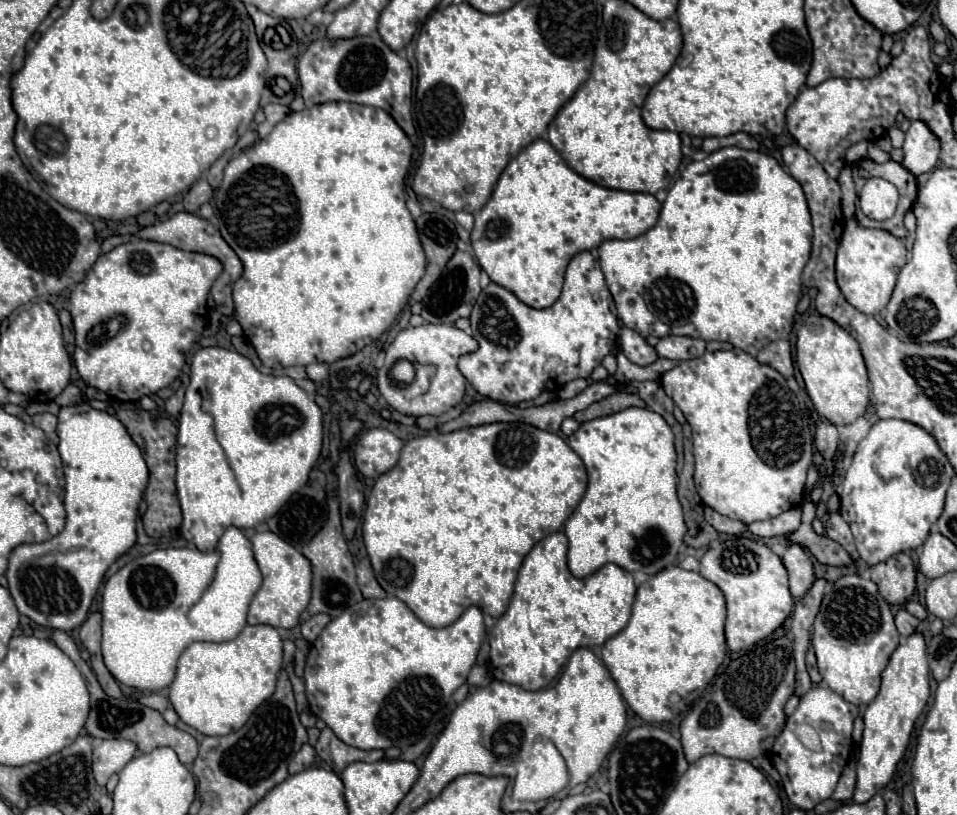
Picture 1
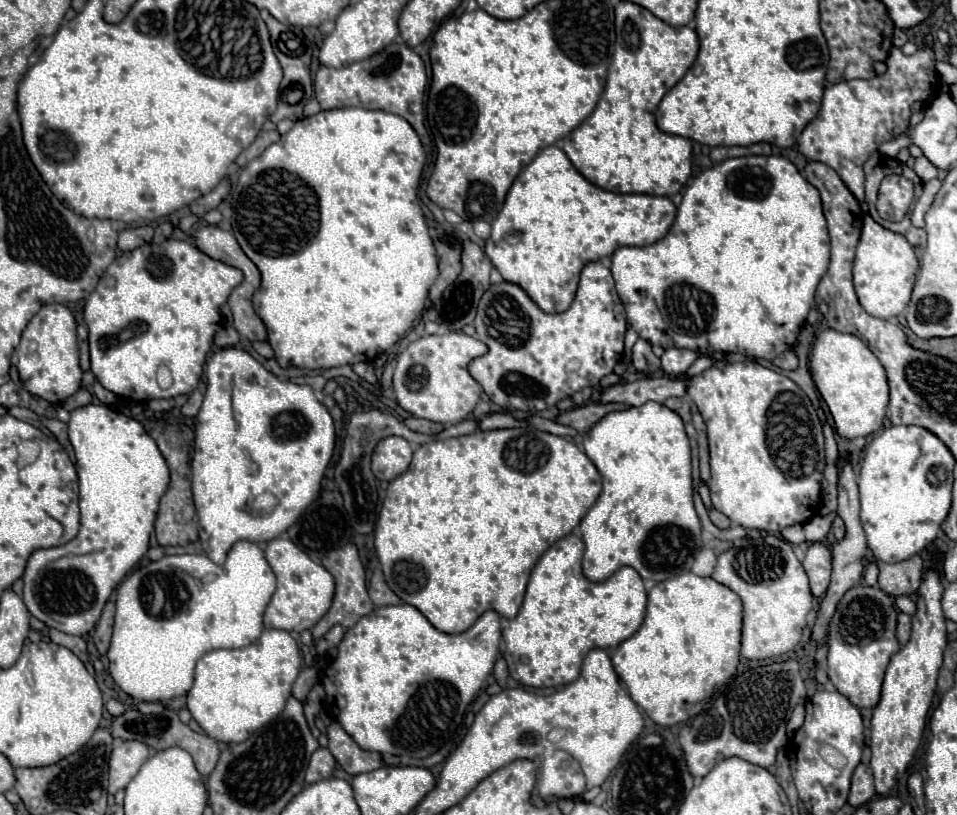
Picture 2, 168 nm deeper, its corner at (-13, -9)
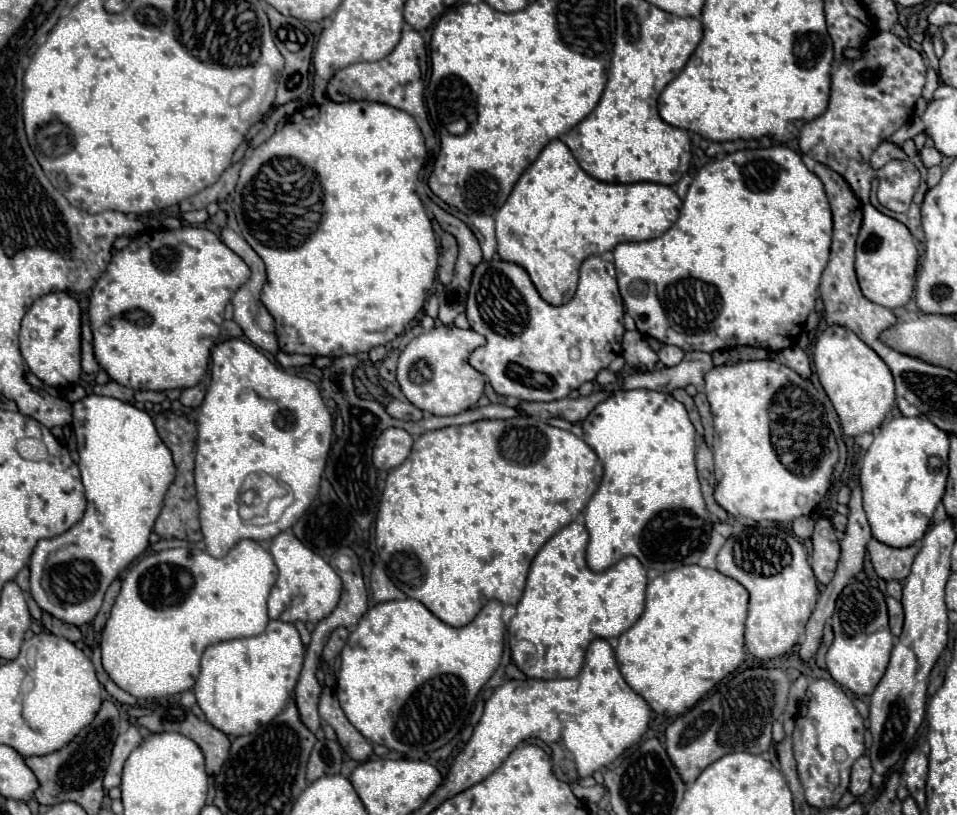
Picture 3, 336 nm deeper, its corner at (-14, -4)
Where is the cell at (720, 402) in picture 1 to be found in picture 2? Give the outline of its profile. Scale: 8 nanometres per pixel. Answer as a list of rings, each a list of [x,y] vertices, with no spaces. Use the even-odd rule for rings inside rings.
[[[738,361],[692,377],[686,393],[706,423],[712,467],[708,487],[718,511],[744,529],[770,533],[818,513],[824,469],[822,423],[794,381],[756,361]]]

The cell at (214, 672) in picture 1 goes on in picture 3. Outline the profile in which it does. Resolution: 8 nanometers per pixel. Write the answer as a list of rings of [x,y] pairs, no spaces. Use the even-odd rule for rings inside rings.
[[[271,620],[259,636],[251,638],[235,638],[235,640],[225,640],[211,644],[201,660],[201,674],[195,684],[195,696],[197,704],[203,710],[205,718],[221,732],[227,736],[243,736],[243,734],[253,734],[257,730],[257,724],[267,724],[271,722],[285,706],[289,696],[295,690],[301,666],[303,666],[303,656],[305,648],[299,638],[299,632],[293,624],[283,622],[283,620]]]

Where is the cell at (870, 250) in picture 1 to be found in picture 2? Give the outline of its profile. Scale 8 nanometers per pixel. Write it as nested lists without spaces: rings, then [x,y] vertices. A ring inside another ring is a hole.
[[[866,215],[854,259],[854,287],[860,305],[878,319],[898,317],[910,301],[916,271],[918,259],[912,245],[902,235],[880,227],[870,215]]]

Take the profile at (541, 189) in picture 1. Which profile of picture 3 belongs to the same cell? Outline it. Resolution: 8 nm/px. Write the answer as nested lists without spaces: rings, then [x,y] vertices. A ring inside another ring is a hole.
[[[551,140],[539,158],[523,172],[517,180],[507,202],[501,206],[495,224],[497,224],[497,252],[503,260],[523,266],[541,298],[553,306],[567,304],[577,290],[579,266],[591,254],[605,254],[617,244],[631,240],[651,240],[665,234],[679,216],[681,200],[671,186],[655,182],[637,182],[637,184],[607,184],[591,178],[581,170],[571,150],[561,140]]]

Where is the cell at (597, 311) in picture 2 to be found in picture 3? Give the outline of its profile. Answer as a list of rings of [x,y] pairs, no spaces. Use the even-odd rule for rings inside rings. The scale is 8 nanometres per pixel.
[[[589,256],[579,270],[577,292],[571,302],[563,306],[547,304],[535,290],[527,270],[515,262],[483,260],[475,270],[467,294],[465,316],[469,326],[487,338],[487,344],[475,348],[469,356],[469,364],[485,374],[503,396],[513,396],[525,402],[551,402],[567,398],[571,390],[577,390],[585,382],[593,382],[597,372],[607,368],[615,356],[621,354],[623,338],[623,300],[615,280],[615,266],[599,256]]]

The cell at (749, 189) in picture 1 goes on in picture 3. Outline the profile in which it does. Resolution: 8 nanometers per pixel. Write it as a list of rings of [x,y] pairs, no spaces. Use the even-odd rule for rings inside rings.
[[[771,146],[771,148],[757,148],[757,150],[741,150],[741,152],[733,152],[723,156],[721,160],[713,160],[709,164],[703,166],[703,170],[695,176],[695,180],[689,186],[689,192],[683,200],[681,212],[677,222],[661,236],[655,240],[647,240],[647,242],[623,242],[619,246],[615,246],[615,269],[616,279],[621,296],[623,296],[623,278],[649,278],[655,282],[655,290],[659,296],[659,302],[667,314],[667,320],[671,322],[671,328],[679,334],[689,334],[689,336],[701,336],[703,344],[699,346],[699,350],[703,352],[715,352],[715,350],[729,350],[735,346],[759,346],[771,352],[779,352],[789,348],[791,344],[797,342],[797,336],[803,330],[803,324],[807,320],[807,316],[813,312],[815,308],[815,300],[817,300],[817,288],[819,288],[819,280],[821,274],[829,262],[829,248],[831,248],[831,230],[833,230],[833,220],[831,220],[831,208],[829,208],[829,200],[825,196],[823,184],[821,180],[807,170],[807,166],[803,164],[801,156],[787,148],[787,146]],[[703,282],[709,286],[715,286],[715,292],[711,292],[711,296],[707,296],[707,304],[705,308],[699,306],[699,302],[695,300],[695,284]]]

